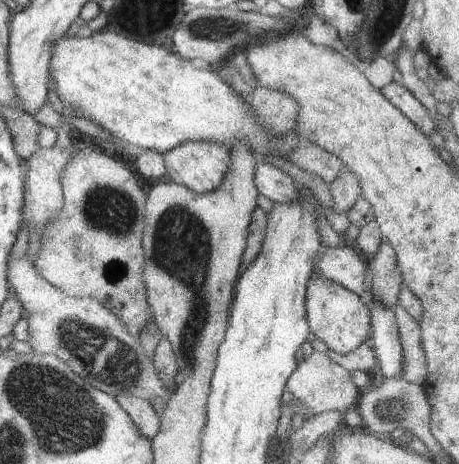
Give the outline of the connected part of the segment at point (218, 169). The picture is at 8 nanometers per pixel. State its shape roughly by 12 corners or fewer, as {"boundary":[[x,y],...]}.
{"boundary":[[214,141],[165,152],[172,181],[204,194],[221,185],[230,153]]}

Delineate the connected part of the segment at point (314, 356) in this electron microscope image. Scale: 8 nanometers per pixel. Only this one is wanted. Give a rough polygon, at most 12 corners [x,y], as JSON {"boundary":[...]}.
{"boundary":[[306,350],[286,390],[315,414],[356,406],[350,372]]}

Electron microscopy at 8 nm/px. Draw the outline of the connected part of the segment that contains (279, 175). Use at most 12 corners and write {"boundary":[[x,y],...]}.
{"boundary":[[258,160],[253,176],[262,196],[289,203],[296,182],[279,167]]}

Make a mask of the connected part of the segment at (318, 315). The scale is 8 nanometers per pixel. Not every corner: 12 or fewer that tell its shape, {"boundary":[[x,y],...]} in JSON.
{"boundary":[[326,277],[308,281],[307,323],[329,351],[369,342],[362,299]]}

